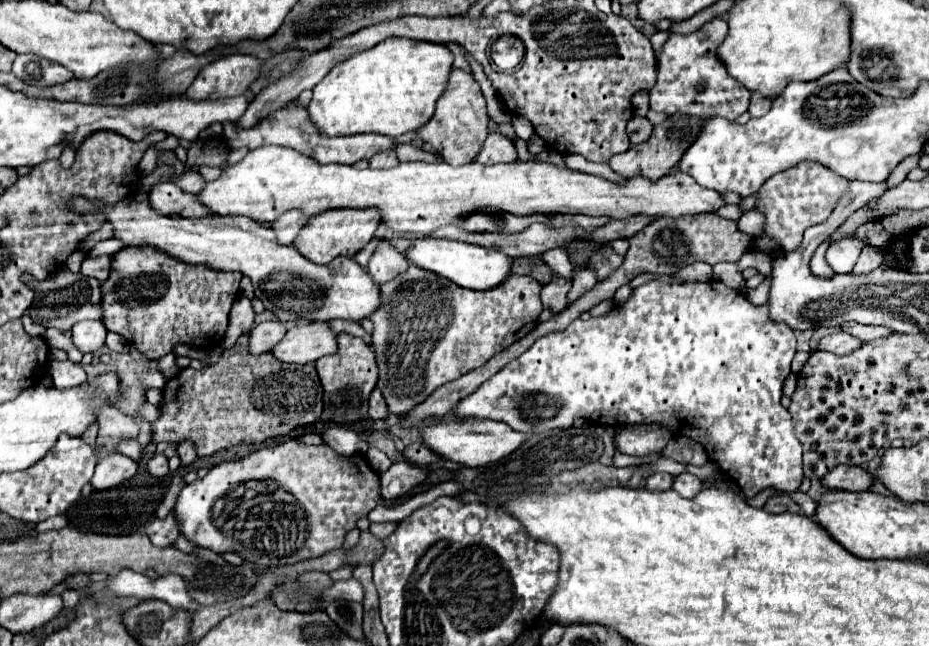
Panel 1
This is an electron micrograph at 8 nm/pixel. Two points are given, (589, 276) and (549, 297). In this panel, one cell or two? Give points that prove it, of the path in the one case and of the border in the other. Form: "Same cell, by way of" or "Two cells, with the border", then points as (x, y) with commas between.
Two cells, with the border (567, 306), (567, 295), (572, 287), (572, 279)

